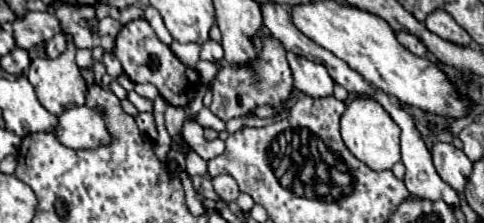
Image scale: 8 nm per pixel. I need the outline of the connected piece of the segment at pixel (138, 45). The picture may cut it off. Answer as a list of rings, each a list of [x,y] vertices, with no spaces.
[[[143,18],[141,20],[133,20],[133,22],[129,22],[129,24],[125,24],[121,28],[121,32],[117,34],[117,40],[115,40],[113,54],[119,58],[119,62],[123,64],[125,74],[133,82],[149,82],[149,84],[153,84],[159,90],[159,94],[165,98],[165,102],[169,102],[171,106],[185,108],[193,100],[195,92],[201,86],[201,78],[199,78],[197,70],[185,66],[171,52],[171,48],[157,38],[155,30]]]

